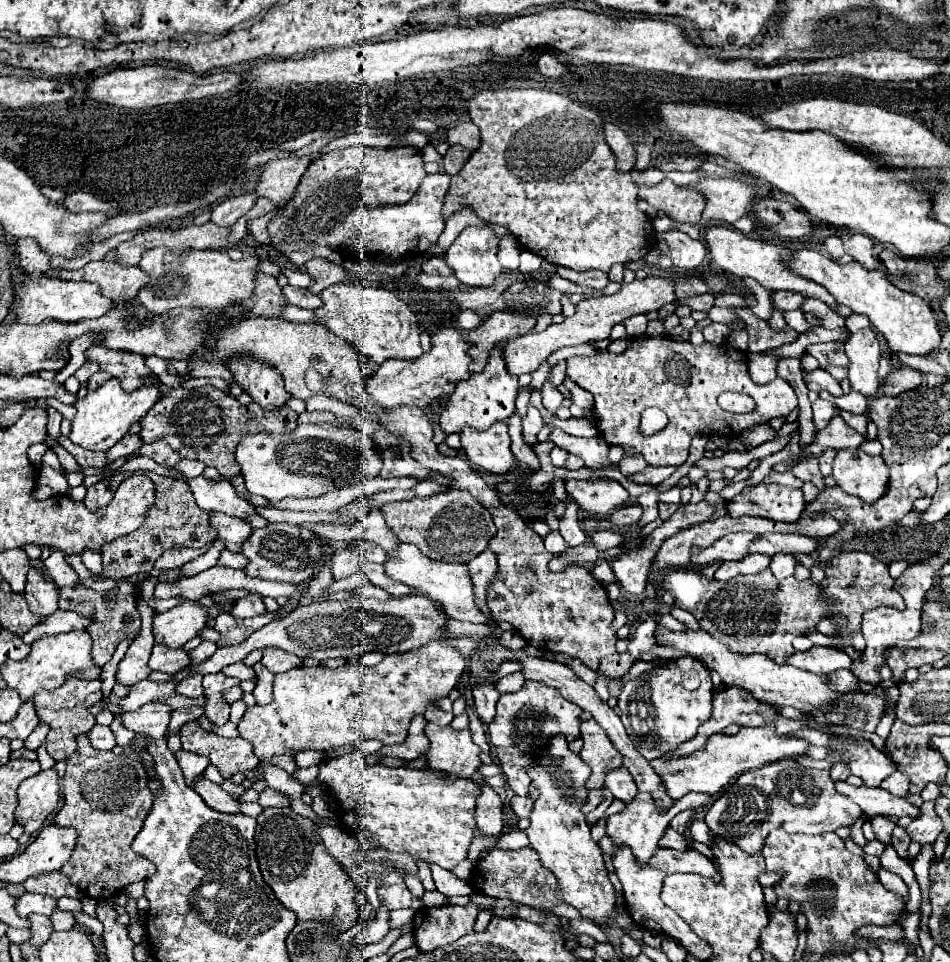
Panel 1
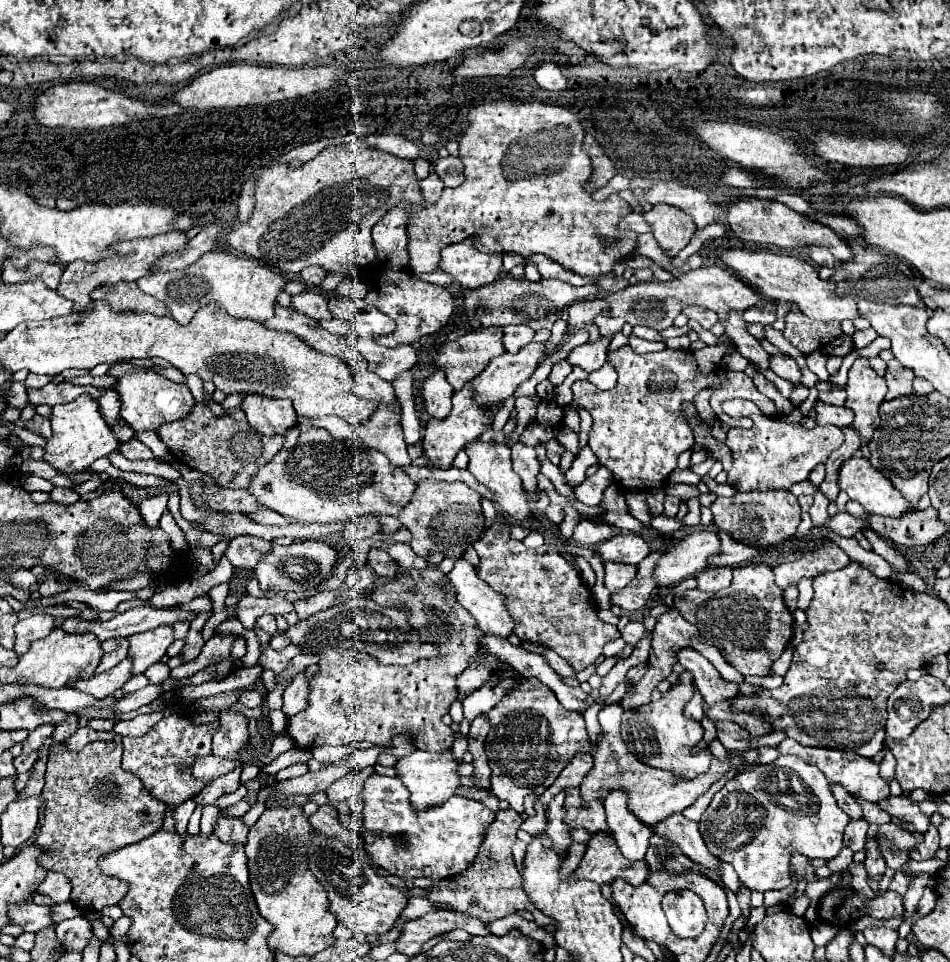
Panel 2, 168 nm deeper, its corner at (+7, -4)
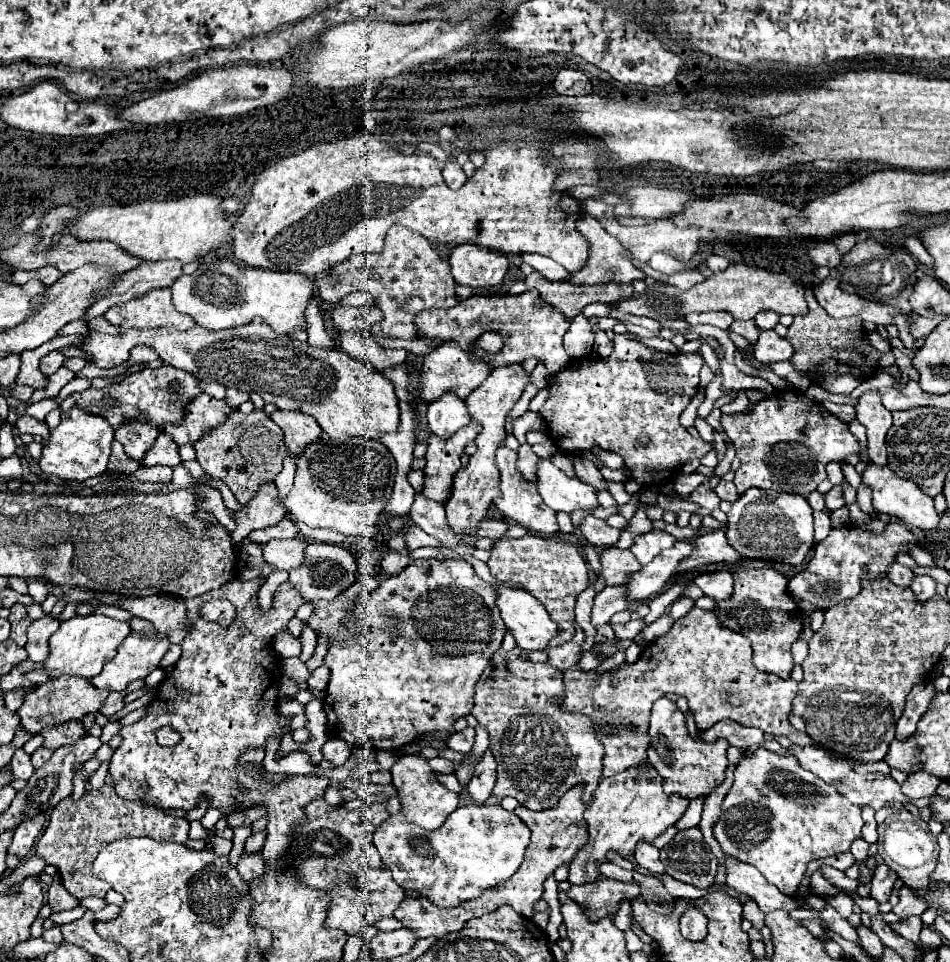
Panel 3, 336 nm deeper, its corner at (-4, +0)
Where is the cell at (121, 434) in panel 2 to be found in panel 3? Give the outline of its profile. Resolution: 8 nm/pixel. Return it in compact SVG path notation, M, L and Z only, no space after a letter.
M123 422L123 426L119 426L115 430L115 440L119 440L125 446L127 456L141 460L145 456L145 452L149 450L149 446L155 442L155 438L159 436L159 430L155 430L155 426L151 426L149 422Z

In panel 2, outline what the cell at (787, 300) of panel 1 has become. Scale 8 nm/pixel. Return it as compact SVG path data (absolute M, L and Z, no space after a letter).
M766 302L762 308L752 308L752 310L746 310L744 314L744 320L748 324L762 324L762 326L768 326L776 320L776 306L774 302Z

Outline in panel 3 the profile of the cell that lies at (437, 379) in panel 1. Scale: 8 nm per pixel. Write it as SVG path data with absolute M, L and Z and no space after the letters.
M443 394L439 400L429 404L429 430L441 438L449 438L459 428L469 424L469 412L465 402L457 394Z

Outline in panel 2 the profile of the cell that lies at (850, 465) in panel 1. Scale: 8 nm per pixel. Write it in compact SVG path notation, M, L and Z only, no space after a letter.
M850 458L844 462L840 470L840 488L848 492L850 500L860 502L870 514L902 518L914 510L894 484L864 458Z

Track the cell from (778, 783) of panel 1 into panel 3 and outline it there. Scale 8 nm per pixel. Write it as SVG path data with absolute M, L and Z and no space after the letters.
M765 748L743 756L735 768L735 782L721 802L721 816L713 824L715 840L727 856L753 864L769 884L777 886L783 894L793 896L801 884L805 868L811 860L847 852L853 840L861 836L861 808L847 802L839 786L827 784L809 770L803 770L791 756L777 756Z

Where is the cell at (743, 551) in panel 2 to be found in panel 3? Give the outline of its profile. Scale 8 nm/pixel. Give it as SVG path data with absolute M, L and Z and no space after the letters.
M713 530L709 534L703 534L703 536L697 536L697 550L685 558L681 564L679 564L679 572L689 572L697 566L703 566L703 564L715 564L715 562L725 562L725 564L733 564L741 558L741 554L729 546L727 542L727 536L723 530Z

